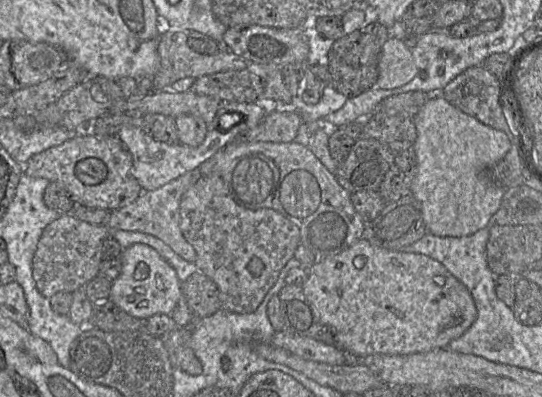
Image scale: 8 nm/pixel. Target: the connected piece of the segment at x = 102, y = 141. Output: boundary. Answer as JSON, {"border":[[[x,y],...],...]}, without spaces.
{"border":[[[80,133],[64,143],[33,155],[23,173],[63,185],[76,205],[114,211],[134,202],[143,189],[132,174],[133,157],[118,135]]]}

